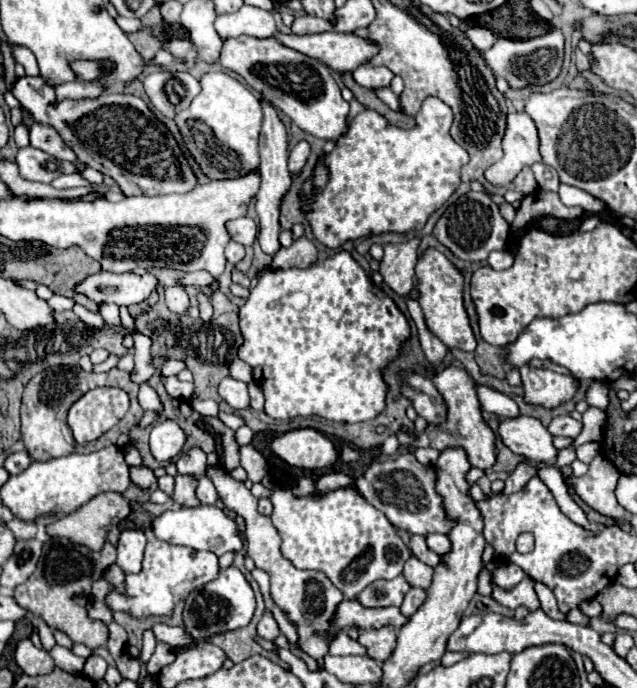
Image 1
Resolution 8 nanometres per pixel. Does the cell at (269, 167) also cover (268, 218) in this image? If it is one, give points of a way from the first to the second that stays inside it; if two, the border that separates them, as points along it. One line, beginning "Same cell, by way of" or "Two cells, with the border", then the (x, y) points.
Same cell, by way of (271, 192)

